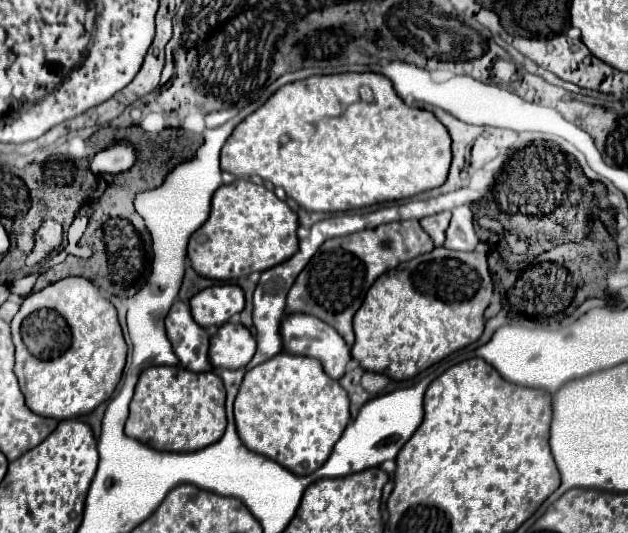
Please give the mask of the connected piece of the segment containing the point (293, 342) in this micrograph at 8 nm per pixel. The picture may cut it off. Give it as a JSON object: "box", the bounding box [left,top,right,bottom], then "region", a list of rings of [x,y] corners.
{"box":[282,313,352,381],"region":[[[302,313],[288,315],[282,321],[282,339],[284,339],[284,351],[286,353],[318,359],[322,363],[324,373],[328,373],[328,377],[332,377],[336,381],[346,373],[346,365],[352,359],[350,347],[344,343],[344,339],[338,335],[338,331],[332,329],[328,323],[312,317],[312,315],[302,315]]]}

